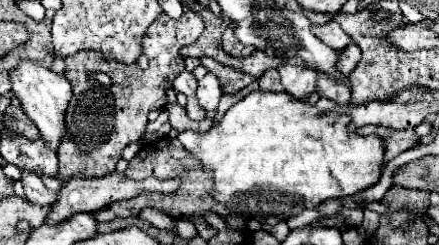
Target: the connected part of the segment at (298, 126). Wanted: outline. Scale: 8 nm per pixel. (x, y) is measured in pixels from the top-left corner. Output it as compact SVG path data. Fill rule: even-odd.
M256 91L246 95L242 101L238 101L236 105L232 105L226 115L222 117L220 123L212 125L212 129L208 133L194 133L194 131L182 131L178 135L178 141L184 145L186 151L190 151L196 159L200 159L200 163L204 167L210 167L214 171L214 199L222 205L226 205L228 209L236 211L236 213L248 213L252 219L260 221L260 223L268 223L268 225L276 225L280 221L286 221L288 217L298 215L304 209L314 209L320 203L324 203L326 199L332 197L350 197L356 195L372 185L378 183L380 175L382 175L382 167L384 167L384 139L380 135L358 135L356 131L350 131L350 117L346 113L336 113L336 111L318 111L316 107L306 105L304 101L294 101L292 97L288 97L286 93L266 93L266 91Z

